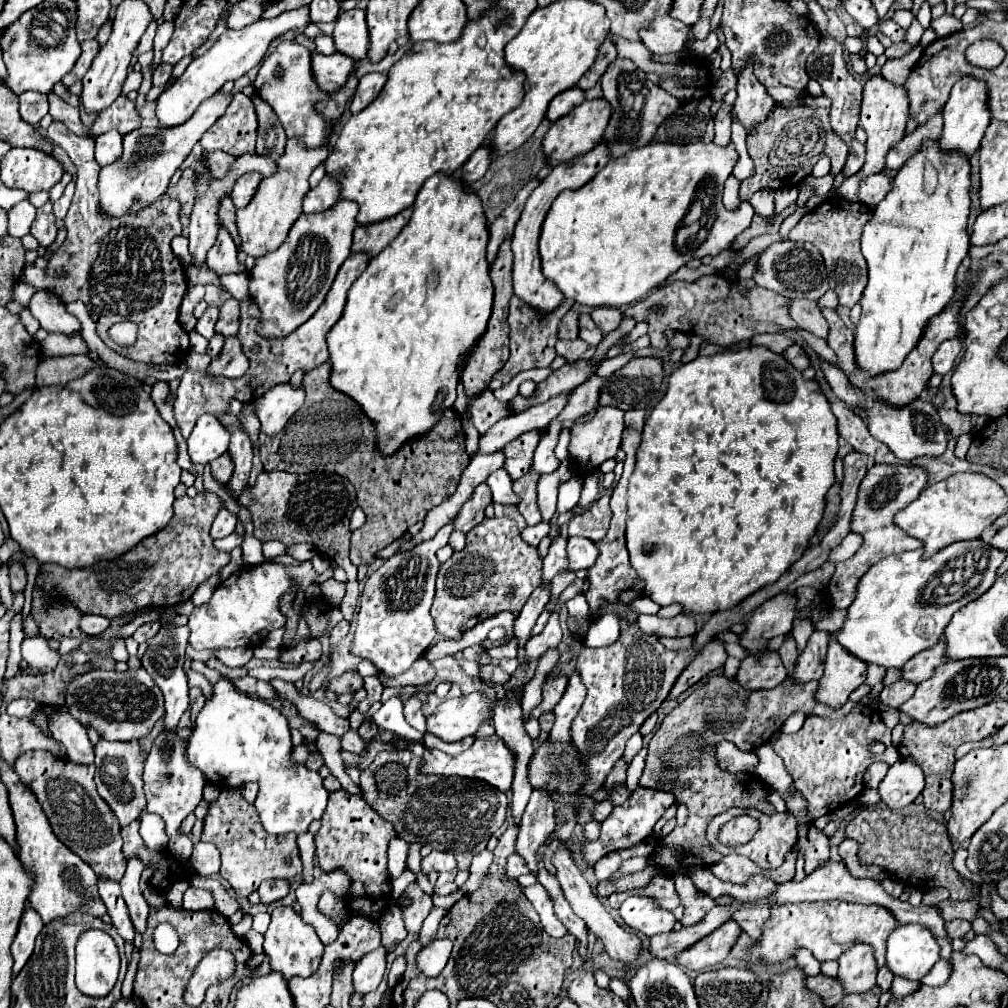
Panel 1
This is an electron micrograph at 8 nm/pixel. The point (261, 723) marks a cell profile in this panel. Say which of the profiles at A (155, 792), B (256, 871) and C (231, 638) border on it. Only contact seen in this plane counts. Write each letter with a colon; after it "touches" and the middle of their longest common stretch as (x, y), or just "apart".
A: touches (196, 767)
B: touches (265, 829)
C: apart

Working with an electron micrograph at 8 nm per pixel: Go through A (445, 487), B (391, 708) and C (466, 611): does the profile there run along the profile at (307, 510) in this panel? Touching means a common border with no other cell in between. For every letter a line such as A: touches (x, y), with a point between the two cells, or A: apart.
A: touches (334, 473)
B: apart
C: apart

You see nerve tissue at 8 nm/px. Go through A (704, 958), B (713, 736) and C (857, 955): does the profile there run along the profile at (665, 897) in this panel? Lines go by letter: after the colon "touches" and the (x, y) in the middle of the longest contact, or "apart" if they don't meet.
A: apart
B: touches (650, 881)
C: apart

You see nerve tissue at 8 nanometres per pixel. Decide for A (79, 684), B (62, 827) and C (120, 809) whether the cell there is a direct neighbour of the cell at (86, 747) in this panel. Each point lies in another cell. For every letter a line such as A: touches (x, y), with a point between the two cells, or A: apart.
A: touches (76, 720)
B: touches (79, 763)
C: touches (94, 755)

